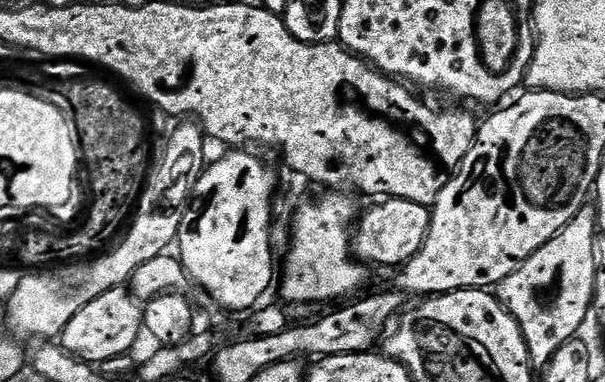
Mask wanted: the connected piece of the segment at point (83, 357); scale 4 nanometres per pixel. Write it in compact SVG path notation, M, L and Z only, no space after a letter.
M120 288L105 292L85 304L85 308L81 308L81 312L77 312L77 316L73 316L69 324L65 324L61 345L80 362L92 364L130 355L139 334L144 333L143 308L144 303L140 302L130 289Z

